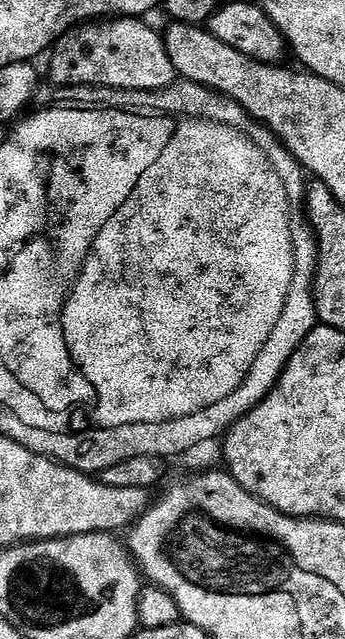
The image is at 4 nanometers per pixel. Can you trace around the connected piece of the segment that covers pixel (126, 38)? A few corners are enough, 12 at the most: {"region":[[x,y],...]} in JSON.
{"region":[[139,18],[92,20],[49,51],[54,85],[158,92],[177,75]]}

